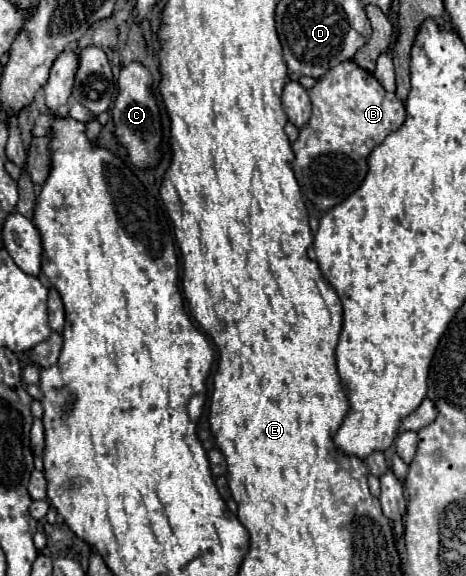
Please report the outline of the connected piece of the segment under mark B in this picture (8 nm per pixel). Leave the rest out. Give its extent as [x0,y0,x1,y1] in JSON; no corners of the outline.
[291,61,405,211]

